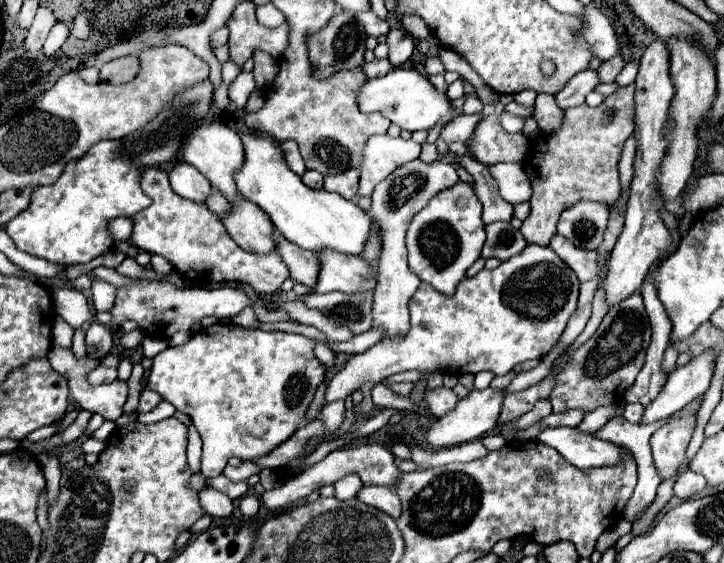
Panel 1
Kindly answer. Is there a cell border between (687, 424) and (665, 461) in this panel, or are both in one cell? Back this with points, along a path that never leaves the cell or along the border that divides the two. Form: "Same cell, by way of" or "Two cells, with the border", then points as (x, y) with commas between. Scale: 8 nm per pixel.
Same cell, by way of (674, 443)

